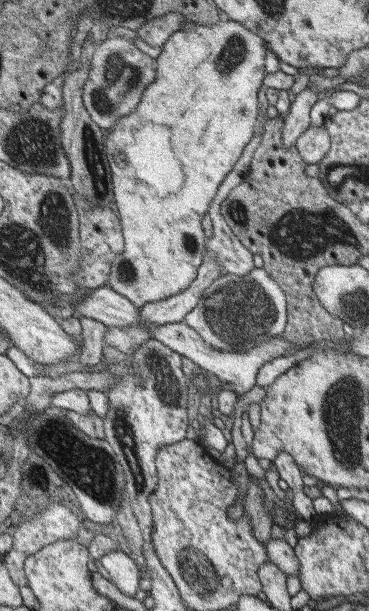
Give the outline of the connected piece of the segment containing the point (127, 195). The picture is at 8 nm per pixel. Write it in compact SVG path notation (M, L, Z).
M219 20L211 26L194 25L191 30L181 28L161 47L156 56L158 80L145 88L146 96L141 96L138 112L118 119L104 136L116 212L122 220L122 236L126 240L122 253L110 261L110 274L104 286L121 293L138 308L177 295L197 278L197 271L206 258L206 224L202 224L202 220L206 220L208 206L220 181L240 158L244 146L258 136L262 118L258 92L262 92L266 78L266 42L234 20Z

